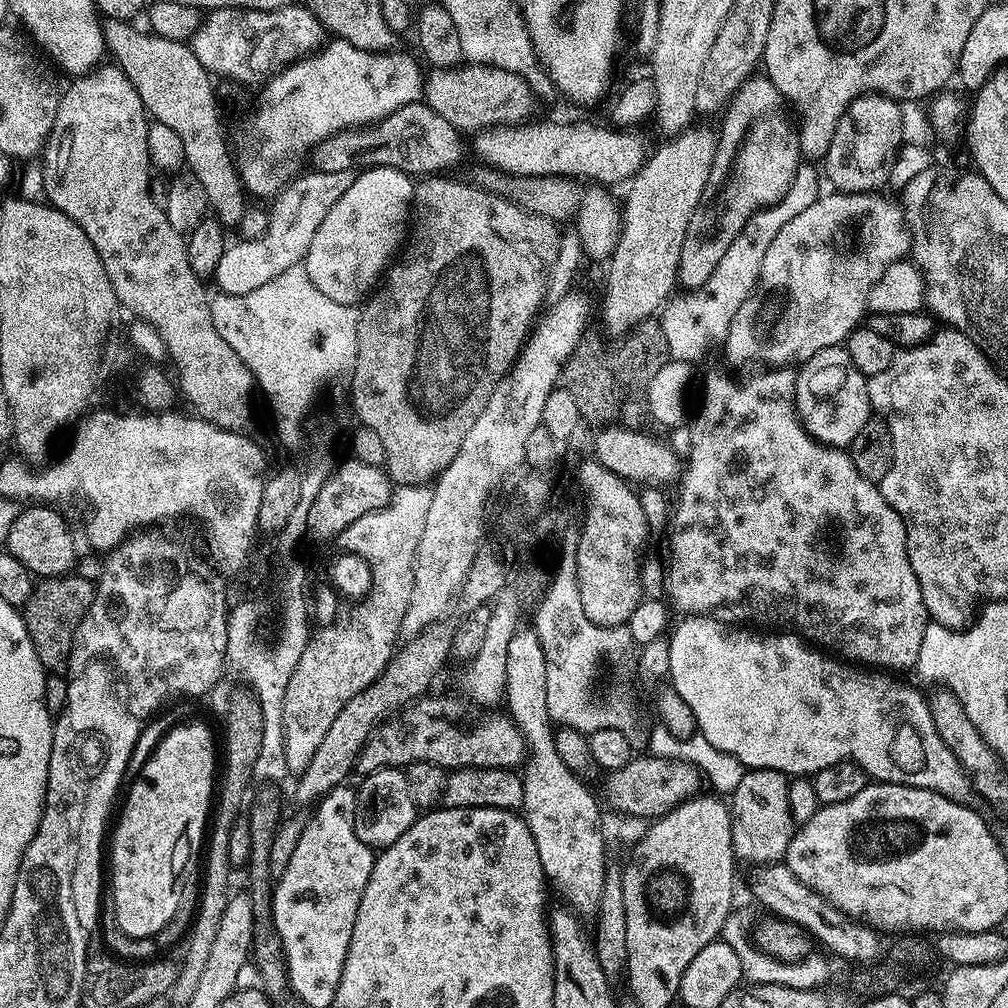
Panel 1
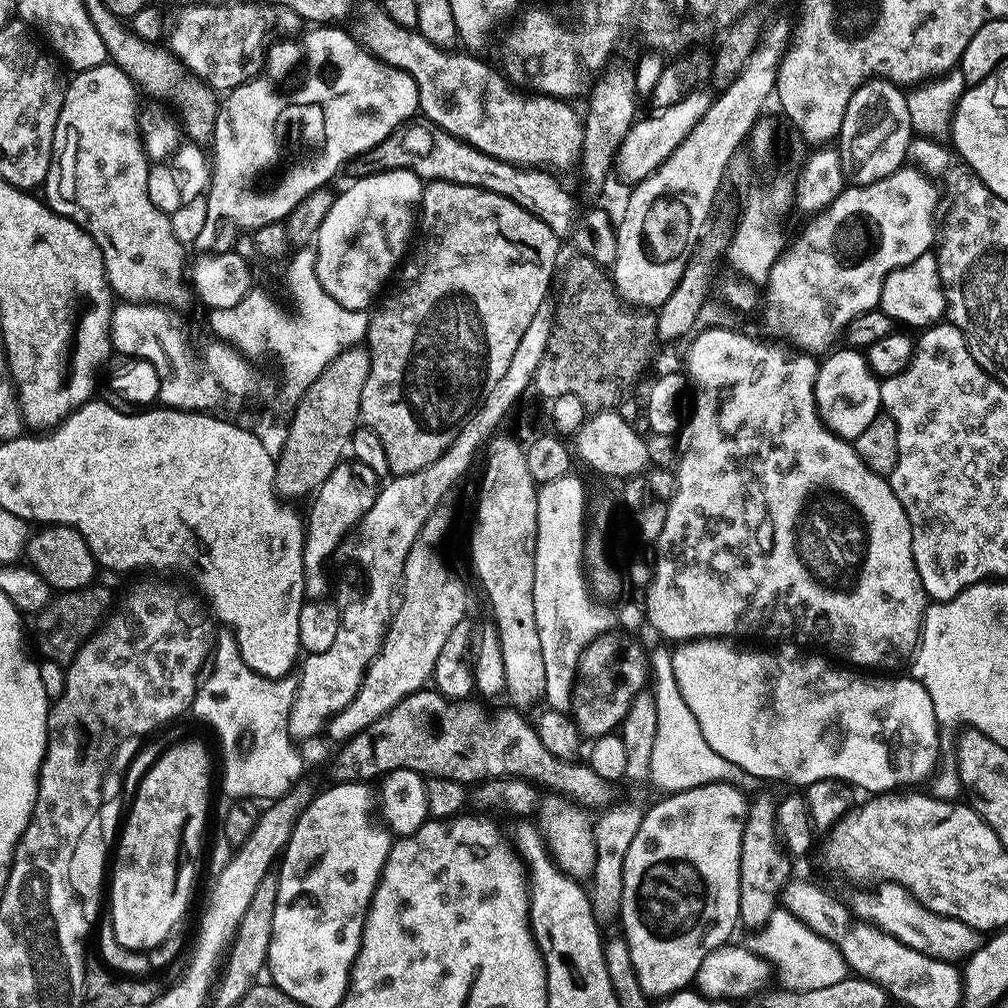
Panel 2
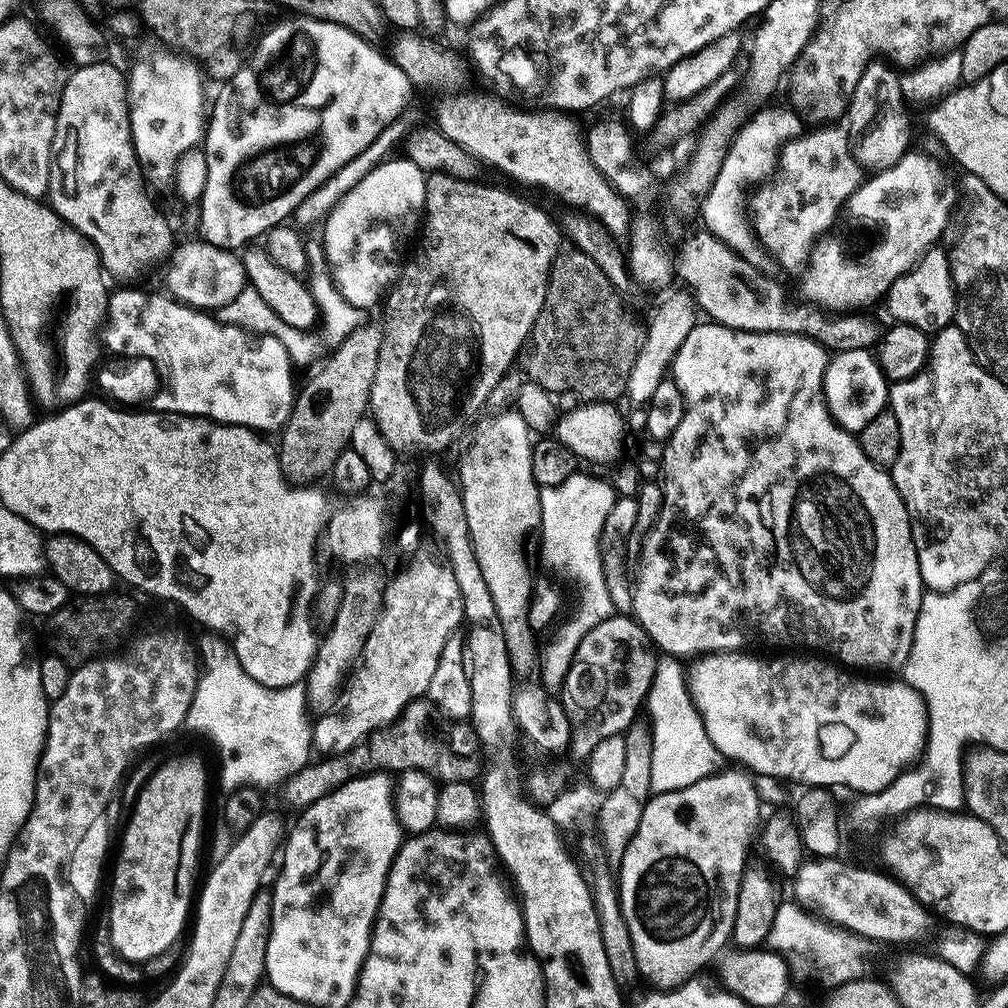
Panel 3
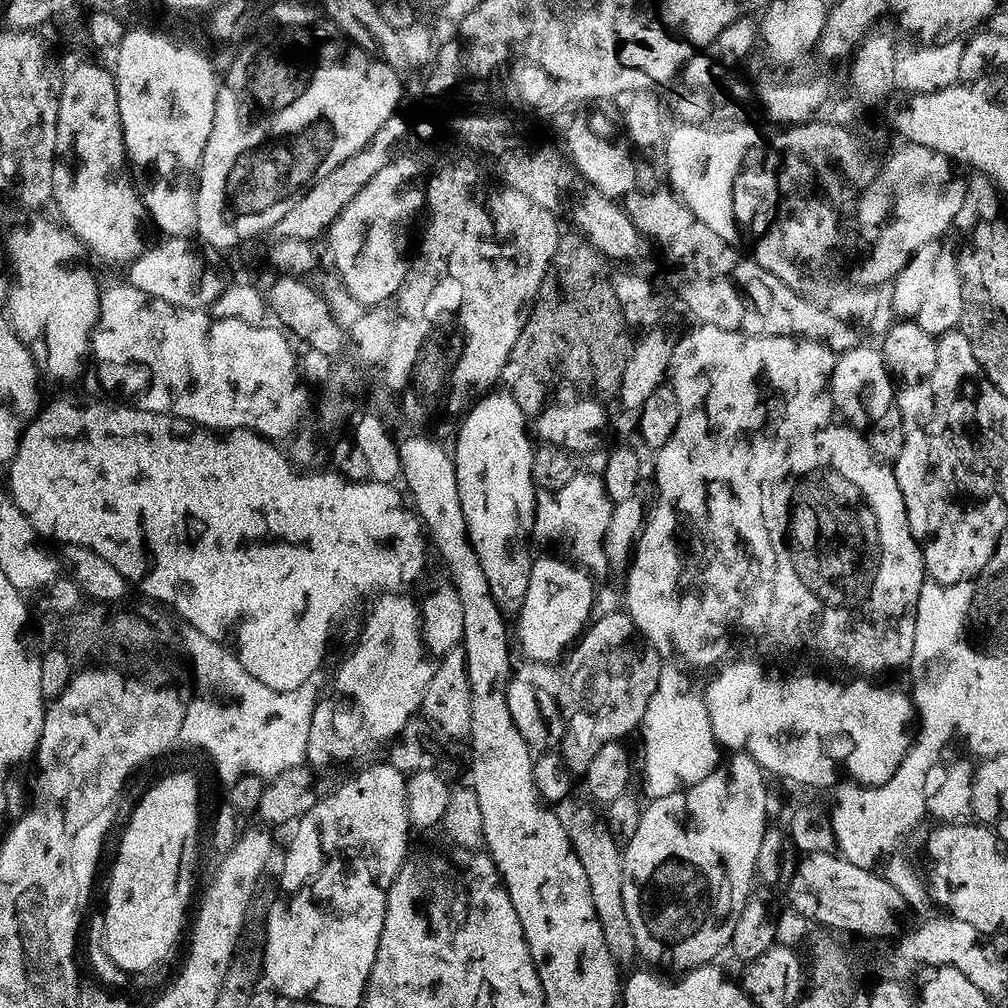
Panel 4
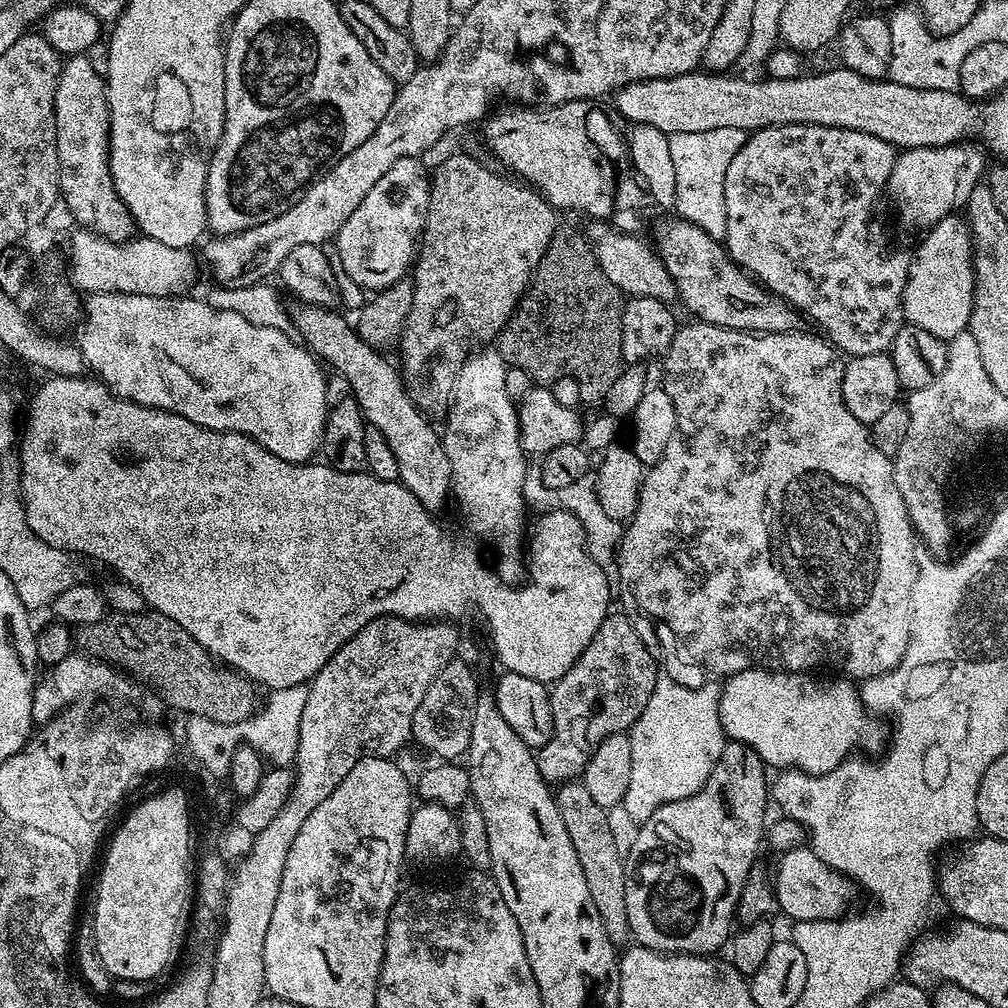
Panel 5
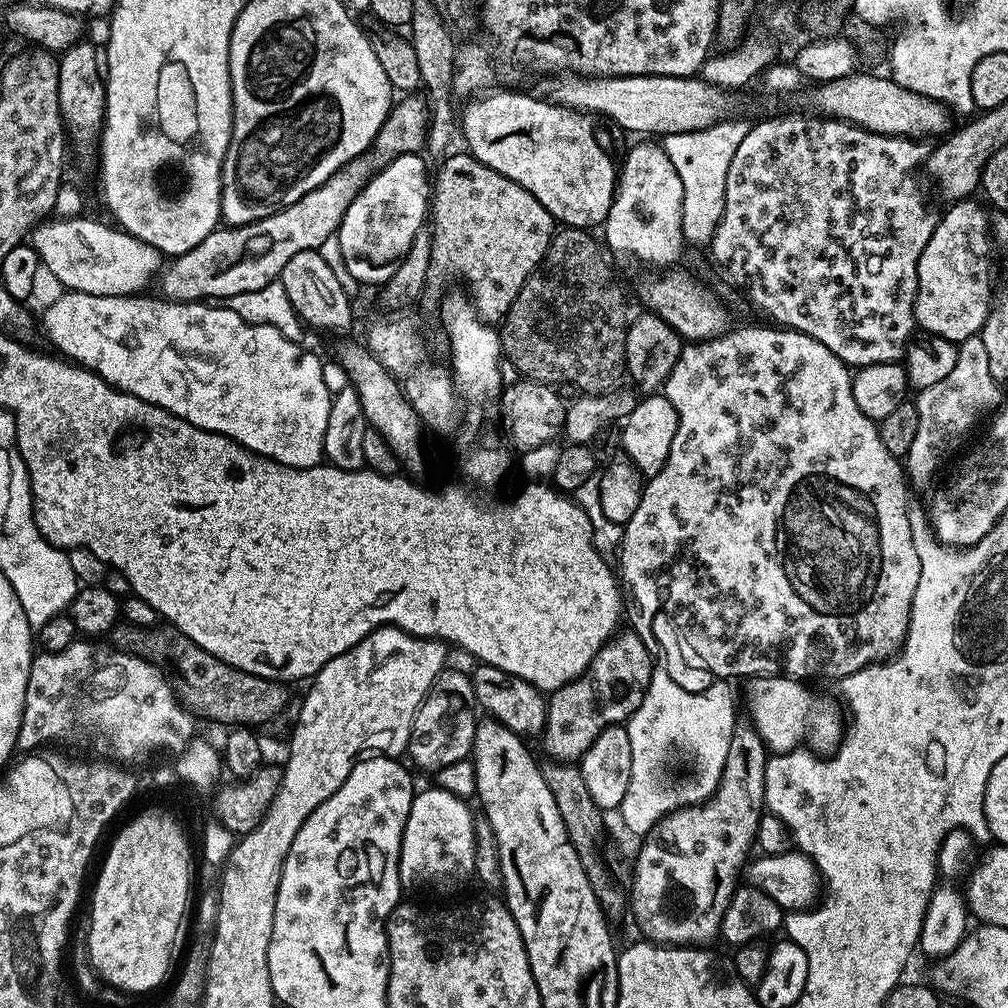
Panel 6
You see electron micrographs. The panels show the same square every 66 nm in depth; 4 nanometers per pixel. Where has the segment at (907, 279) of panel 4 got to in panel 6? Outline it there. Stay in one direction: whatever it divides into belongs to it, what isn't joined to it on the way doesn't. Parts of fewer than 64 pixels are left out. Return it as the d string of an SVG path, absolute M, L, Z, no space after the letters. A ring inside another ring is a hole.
M965 198L947 205L916 267L916 301L912 306L916 323L923 331L953 342L979 333L994 298L994 284L992 288L988 273L990 218L974 201Z

